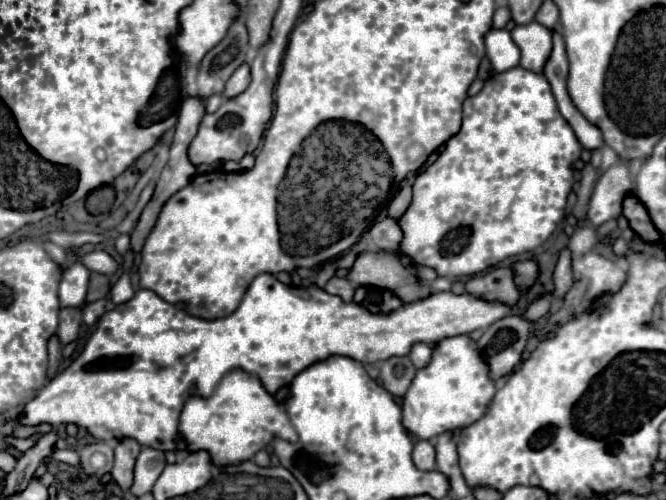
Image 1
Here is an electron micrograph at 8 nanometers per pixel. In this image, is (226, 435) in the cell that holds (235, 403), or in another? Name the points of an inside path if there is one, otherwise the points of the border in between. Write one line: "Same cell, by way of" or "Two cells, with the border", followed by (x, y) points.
Same cell, by way of (243, 418)

